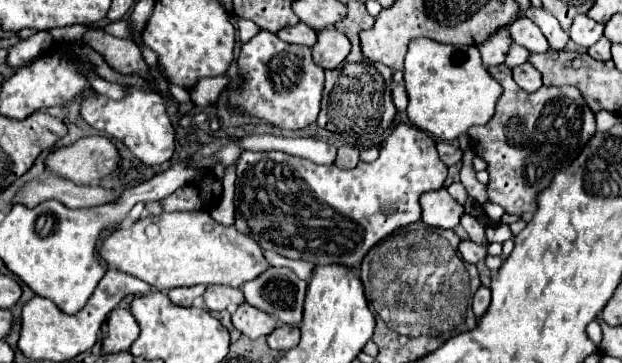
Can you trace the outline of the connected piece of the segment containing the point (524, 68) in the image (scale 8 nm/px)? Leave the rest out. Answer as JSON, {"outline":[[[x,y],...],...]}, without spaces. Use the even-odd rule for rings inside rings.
{"outline":[[[519,64],[513,68],[513,78],[515,82],[525,90],[525,92],[535,92],[539,90],[543,84],[541,84],[541,74],[535,70],[533,64]]]}

